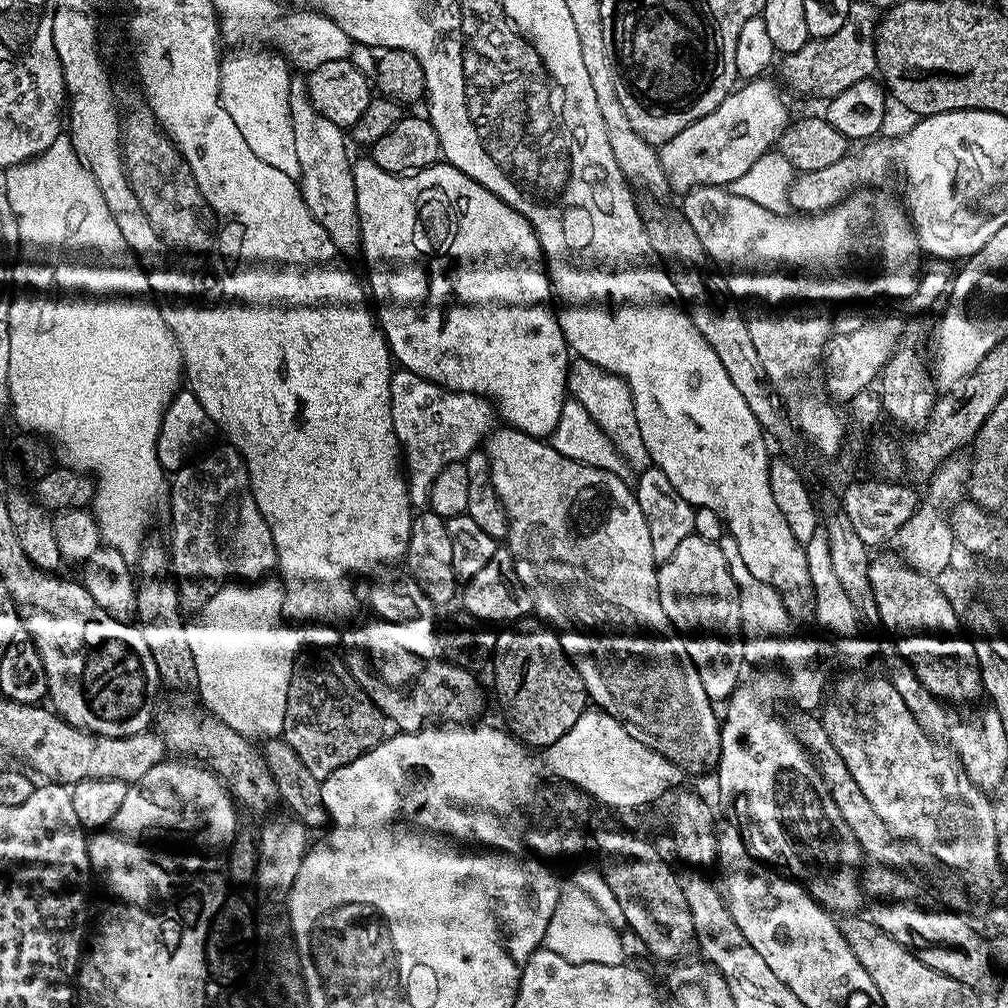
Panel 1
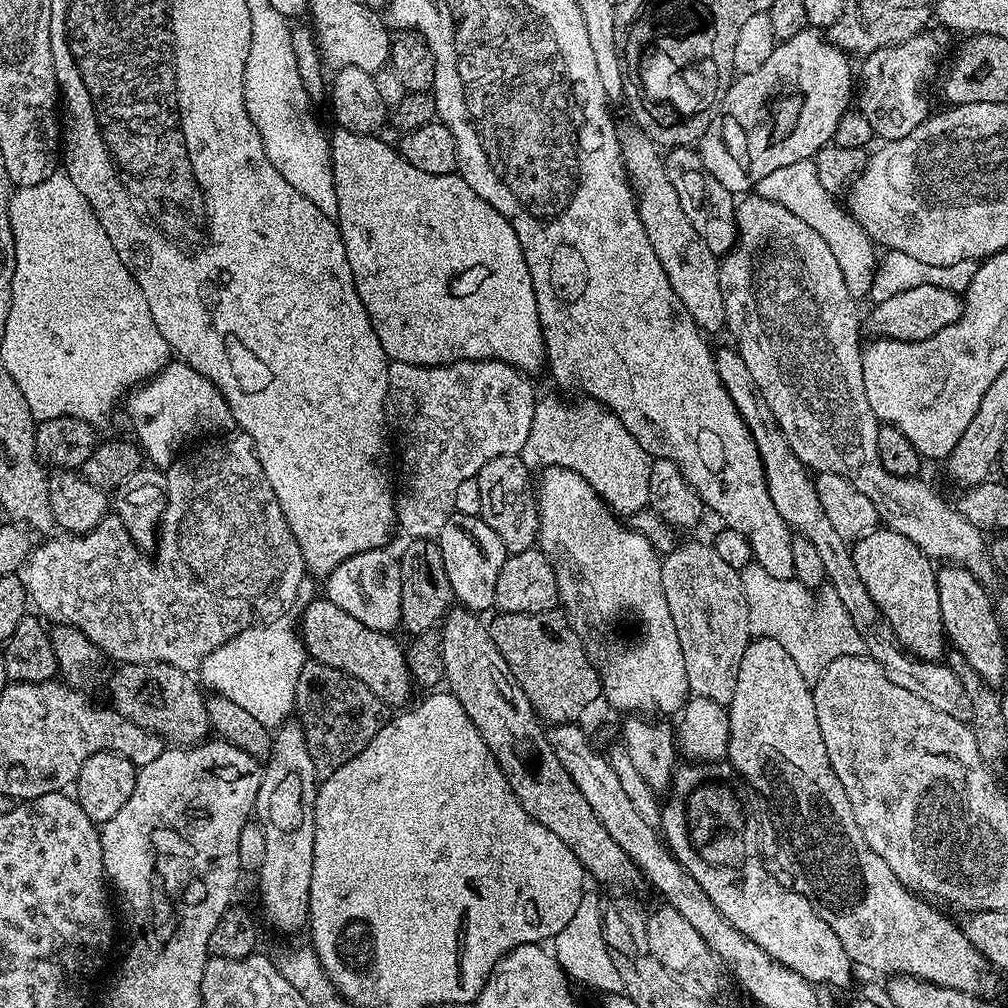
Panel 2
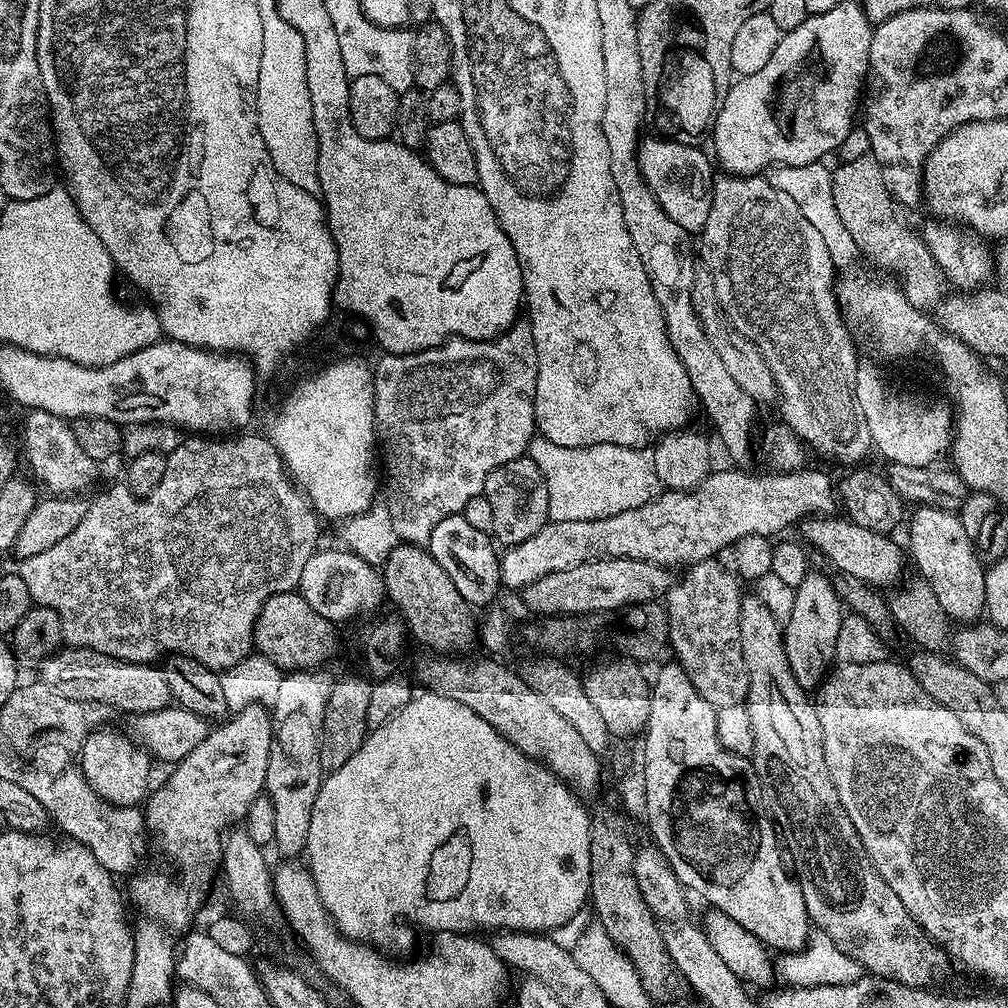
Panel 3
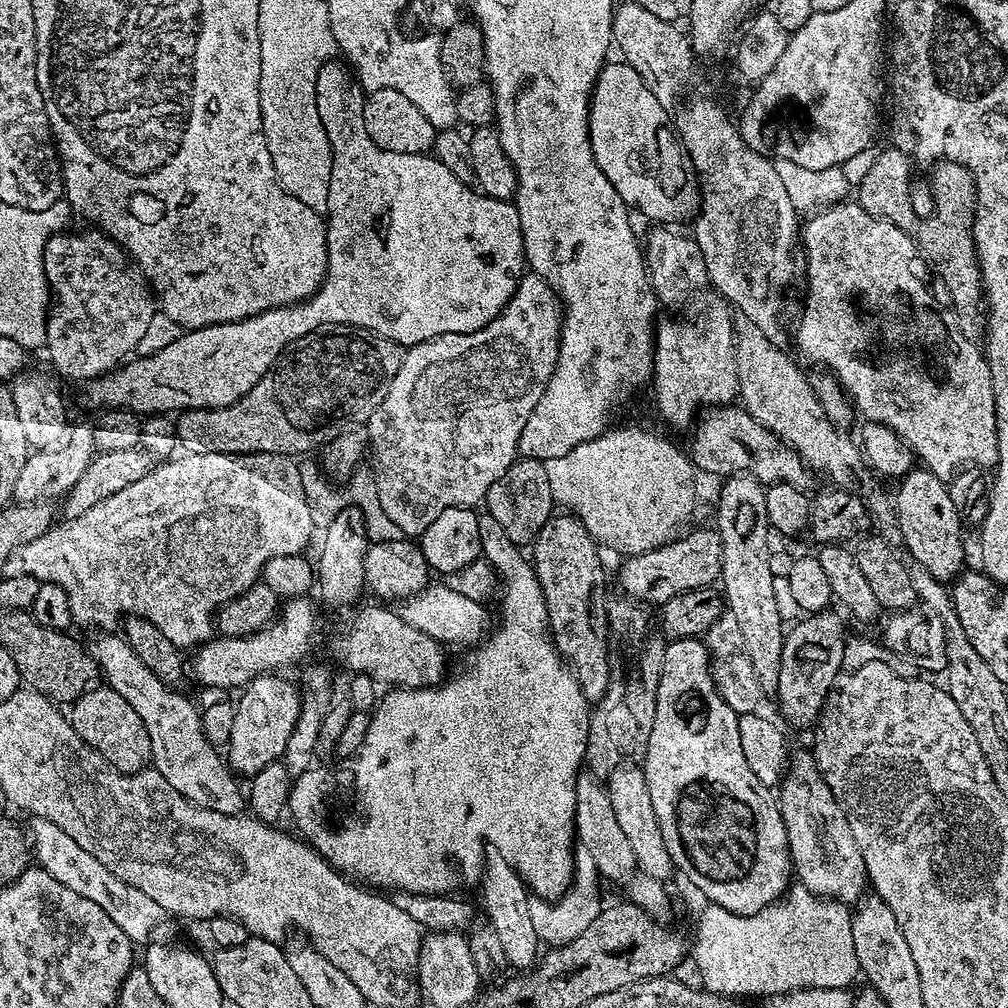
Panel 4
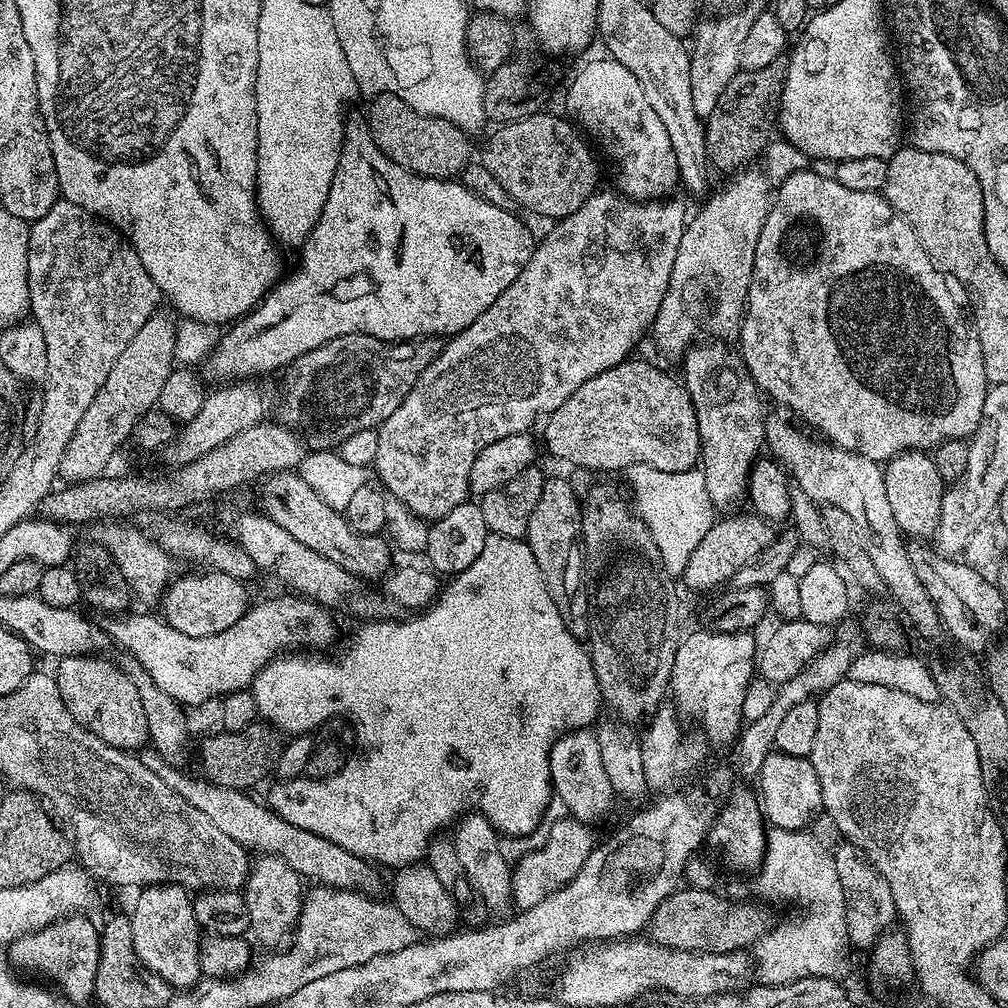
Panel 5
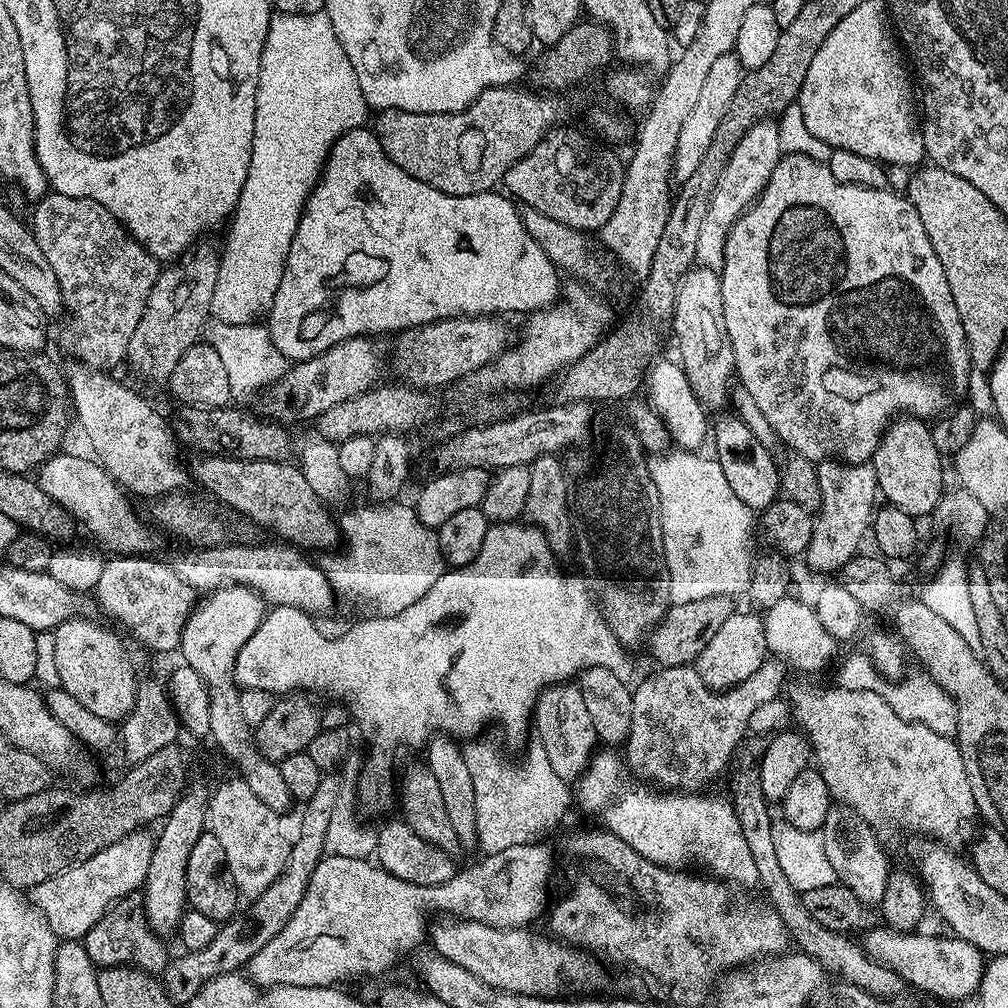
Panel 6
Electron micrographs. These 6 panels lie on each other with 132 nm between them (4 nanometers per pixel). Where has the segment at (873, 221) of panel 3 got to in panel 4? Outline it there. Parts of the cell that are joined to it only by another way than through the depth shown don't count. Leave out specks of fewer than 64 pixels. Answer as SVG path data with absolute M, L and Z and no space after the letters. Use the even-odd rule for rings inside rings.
M891 146L881 147L874 166L858 185L858 202L870 214L886 222L894 222L898 230L907 234L919 246L931 271L940 275L940 280L948 287L953 302L960 308L972 308L982 300L980 259L976 257L972 237L972 223L976 217L976 179L969 168L958 162L939 161L931 169L933 172L930 187L934 205L930 212L932 217L929 220L920 220L921 213L914 203L914 188L912 192L912 167L912 157L902 150Z

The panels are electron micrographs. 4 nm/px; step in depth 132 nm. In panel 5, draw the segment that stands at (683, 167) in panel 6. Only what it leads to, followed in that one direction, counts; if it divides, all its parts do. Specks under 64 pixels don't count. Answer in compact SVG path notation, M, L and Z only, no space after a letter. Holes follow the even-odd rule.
M748 4L741 12L729 11L720 14L717 20L708 20L699 25L694 32L696 45L691 45L690 55L690 94L694 98L694 110L702 118L707 118L715 108L720 107L722 90L730 86L730 78L734 78L741 71L742 42L754 18L761 12L761 5Z

